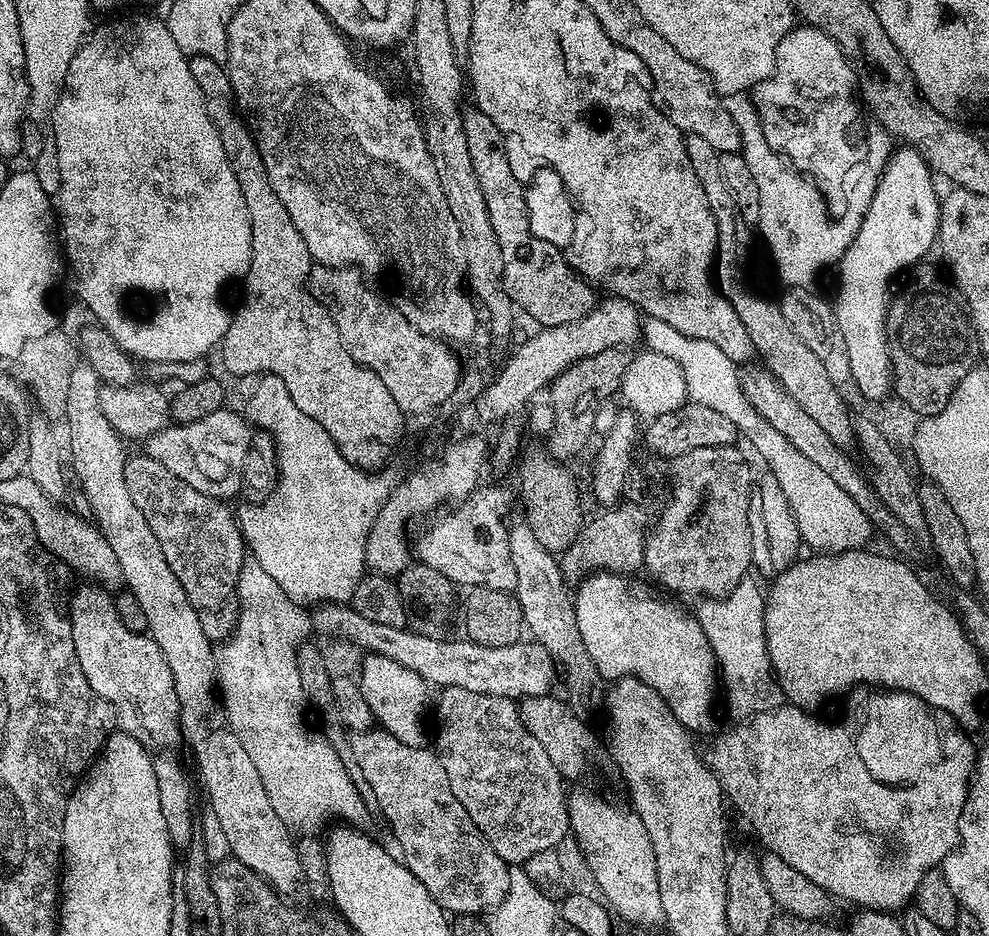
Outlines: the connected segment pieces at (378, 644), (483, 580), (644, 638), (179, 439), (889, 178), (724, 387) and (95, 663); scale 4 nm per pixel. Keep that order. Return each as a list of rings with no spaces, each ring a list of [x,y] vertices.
[[[321,604],[311,613],[312,626],[324,636],[337,636],[349,640],[356,648],[365,648],[368,654],[394,658],[406,670],[414,670],[429,685],[440,684],[441,689],[461,688],[474,690],[478,694],[509,696],[519,701],[526,696],[547,696],[558,682],[558,665],[541,644],[517,642],[510,646],[482,646],[474,641],[444,640],[440,636],[427,636],[409,630],[407,627],[382,626],[362,618],[348,604]]]
[[[477,487],[476,491],[463,497],[455,505],[453,512],[448,512],[445,516],[437,515],[432,525],[414,540],[414,556],[417,561],[426,566],[434,566],[446,578],[451,580],[453,585],[468,584],[477,588],[489,588],[490,590],[502,590],[512,592],[516,586],[514,578],[514,562],[510,560],[510,542],[508,534],[509,525],[504,525],[504,504],[500,501],[500,496],[492,488]]]
[[[601,570],[579,581],[577,588],[580,589],[577,592],[575,589],[574,603],[578,634],[582,634],[582,642],[586,642],[586,654],[590,654],[594,666],[598,666],[605,681],[615,682],[622,676],[636,676],[668,702],[670,710],[678,722],[682,722],[685,730],[692,734],[708,732],[716,724],[716,696],[718,700],[718,669],[710,638],[706,638],[695,614],[689,609],[687,612],[679,604],[679,599],[669,598],[657,591],[651,583],[643,584],[636,579],[640,578]]]
[[[225,406],[206,414],[206,418],[198,418],[198,422],[169,423],[150,438],[150,455],[156,462],[162,462],[170,474],[182,478],[186,486],[194,486],[194,490],[217,500],[232,502],[235,496],[241,496],[241,501],[259,502],[266,499],[274,487],[276,445],[269,432],[263,432],[230,408]]]
[[[907,146],[897,147],[888,158],[870,202],[863,209],[860,225],[850,246],[844,251],[843,258],[838,261],[840,281],[836,284],[836,300],[834,299],[836,331],[842,344],[844,340],[843,359],[849,360],[852,368],[856,368],[856,380],[860,380],[860,388],[864,388],[864,392],[878,394],[884,392],[884,388],[888,388],[888,364],[892,361],[888,354],[888,335],[884,329],[890,303],[888,283],[903,268],[908,270],[919,265],[923,261],[920,259],[931,248],[933,251],[940,234],[941,197],[938,192],[936,196],[932,180],[934,181],[934,173],[922,158],[922,154]]]
[[[653,316],[643,319],[641,337],[649,351],[668,356],[681,366],[686,382],[687,399],[691,403],[717,411],[722,417],[729,419],[738,432],[743,430],[744,420],[752,420],[752,416],[755,415],[756,420],[760,420],[760,424],[768,423],[768,420],[753,408],[745,396],[741,375],[739,370],[736,370],[735,361],[728,358],[714,343],[692,339],[682,334],[680,330],[674,329],[674,326],[668,322]]]
[[[85,584],[69,597],[69,616],[71,634],[74,638],[75,656],[82,666],[91,689],[99,697],[110,702],[116,712],[117,727],[142,742],[150,750],[166,750],[174,743],[181,741],[180,703],[177,691],[174,690],[174,678],[162,650],[151,636],[130,630],[118,616],[113,597],[96,584]]]

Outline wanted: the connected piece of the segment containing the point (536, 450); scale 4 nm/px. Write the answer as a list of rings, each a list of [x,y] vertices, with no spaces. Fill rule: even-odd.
[[[543,443],[523,445],[518,456],[520,464],[520,496],[524,499],[526,523],[532,528],[534,538],[554,554],[563,554],[580,535],[580,492],[576,480],[567,472],[561,461],[554,459]]]

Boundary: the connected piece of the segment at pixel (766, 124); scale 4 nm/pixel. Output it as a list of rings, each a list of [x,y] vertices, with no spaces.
[[[796,26],[793,27],[792,31],[788,32],[778,42],[776,47],[776,70],[772,73],[768,79],[756,85],[754,89],[754,103],[756,105],[756,113],[758,118],[762,122],[762,134],[766,138],[766,142],[770,142],[770,146],[778,153],[779,156],[796,156],[796,165],[800,166],[805,163],[806,150],[804,147],[807,146],[811,140],[817,140],[820,144],[829,144],[833,148],[833,152],[836,154],[843,153],[844,140],[846,139],[844,133],[841,131],[844,129],[845,132],[849,133],[847,127],[853,125],[853,115],[855,106],[858,103],[858,83],[856,78],[856,71],[852,69],[852,64],[849,63],[848,57],[844,55],[844,52],[838,46],[838,42],[834,42],[834,38],[830,38],[824,31],[815,26]]]

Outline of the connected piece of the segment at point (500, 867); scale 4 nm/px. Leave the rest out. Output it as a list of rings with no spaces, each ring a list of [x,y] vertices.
[[[379,726],[366,732],[348,732],[348,741],[354,762],[358,762],[358,770],[362,770],[362,778],[370,782],[371,799],[376,799],[385,822],[392,827],[392,836],[400,847],[403,864],[414,878],[418,878],[418,882],[422,882],[422,886],[426,886],[426,890],[430,890],[430,898],[434,898],[434,902],[438,902],[448,914],[484,914],[499,906],[510,890],[510,865],[494,854],[490,842],[486,842],[478,826],[474,826],[462,802],[454,798],[446,770],[442,770],[442,762],[435,751],[428,746],[406,746],[406,742],[398,742],[394,734]]]

